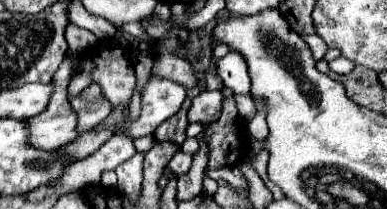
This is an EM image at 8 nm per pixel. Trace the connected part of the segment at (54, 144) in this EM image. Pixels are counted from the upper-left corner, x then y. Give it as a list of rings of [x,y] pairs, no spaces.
[[[65,53],[59,71],[53,75],[53,91],[49,105],[39,115],[27,119],[29,145],[35,149],[55,151],[71,143],[75,135],[75,115],[71,115],[71,105],[67,99],[67,87],[74,74],[71,53]]]

